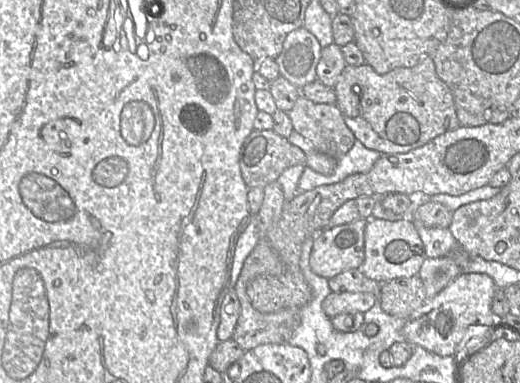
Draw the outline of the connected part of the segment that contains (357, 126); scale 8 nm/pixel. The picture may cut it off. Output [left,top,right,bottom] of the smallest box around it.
[333,57,460,154]

